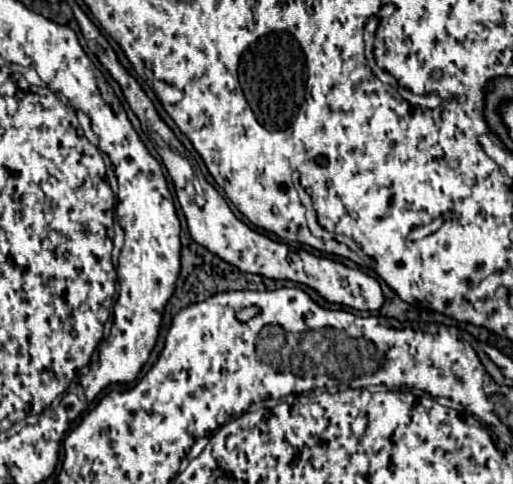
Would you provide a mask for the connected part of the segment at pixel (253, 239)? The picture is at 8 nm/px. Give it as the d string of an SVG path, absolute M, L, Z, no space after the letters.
M112 54L110 60L104 58L102 62L106 64L104 68L112 74L112 78L120 84L124 98L128 100L128 104L130 104L132 112L138 116L138 120L162 138L164 146L158 148L158 154L174 182L174 190L176 190L178 202L182 206L182 212L186 216L188 230L190 230L190 236L194 242L198 242L206 250L218 254L222 260L234 264L242 272L252 272L252 274L260 274L260 276L274 278L274 280L292 280L298 284L306 284L312 290L316 290L326 302L344 304L354 310L372 310L372 312L380 310L384 306L384 294L382 294L380 282L376 278L364 274L358 268L344 266L342 262L336 262L336 260L330 260L324 256L314 256L306 250L292 250L290 246L286 246L282 242L274 242L274 240L254 232L242 220L238 220L234 216L234 212L230 210L230 206L226 204L226 200L206 181L203 174L196 170L198 166L186 152L186 148L180 144L180 140L174 136L174 132L162 122L158 112L154 110L154 104L150 102L146 92L140 88L140 84L120 66L116 54Z

